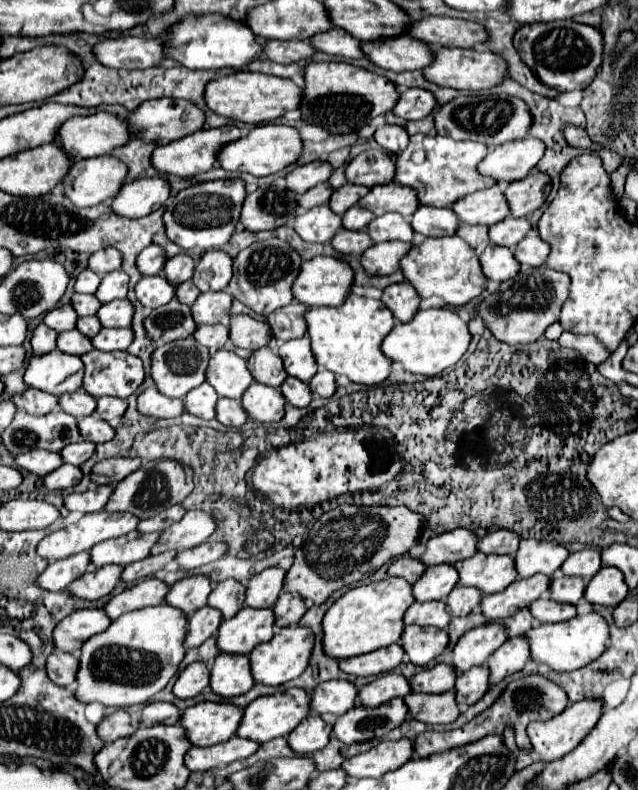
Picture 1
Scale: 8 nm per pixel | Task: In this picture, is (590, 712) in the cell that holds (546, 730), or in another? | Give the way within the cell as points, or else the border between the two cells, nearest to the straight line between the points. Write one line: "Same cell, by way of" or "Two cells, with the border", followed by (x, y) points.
Same cell, by way of (568, 724)

